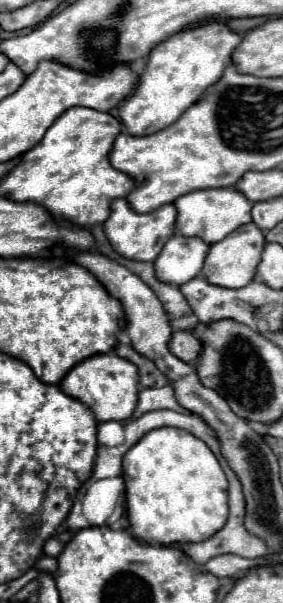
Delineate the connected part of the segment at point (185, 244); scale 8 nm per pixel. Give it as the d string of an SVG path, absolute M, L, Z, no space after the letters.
M171 236L153 262L157 280L173 286L193 280L203 268L207 246L209 244L199 242L199 238Z

